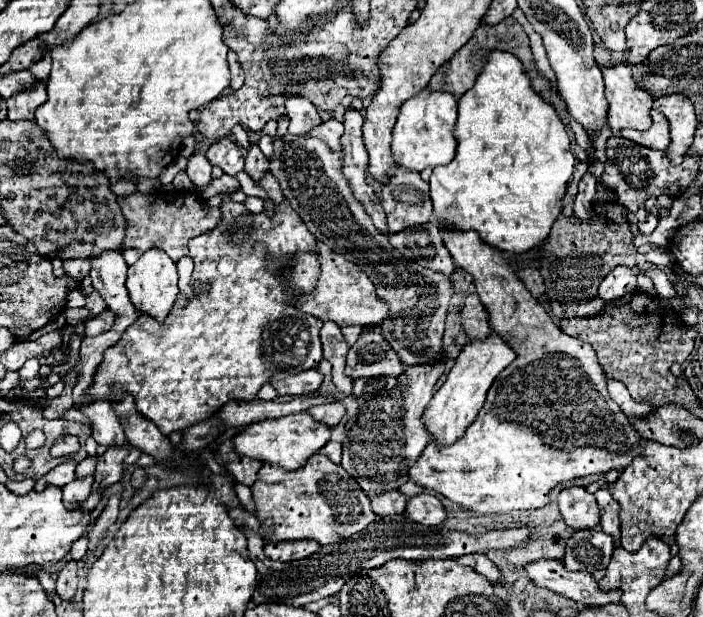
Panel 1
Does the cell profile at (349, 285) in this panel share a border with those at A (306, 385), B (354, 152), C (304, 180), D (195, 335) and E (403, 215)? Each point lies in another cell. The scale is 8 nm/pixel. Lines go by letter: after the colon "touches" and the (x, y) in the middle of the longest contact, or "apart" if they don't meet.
A: apart
B: apart
C: touches (363, 273)
D: touches (311, 290)
E: apart

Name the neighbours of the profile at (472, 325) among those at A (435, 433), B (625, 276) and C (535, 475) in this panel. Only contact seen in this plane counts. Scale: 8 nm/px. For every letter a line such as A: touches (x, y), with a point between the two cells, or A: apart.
A: touches (479, 340)
B: apart
C: touches (485, 310)

